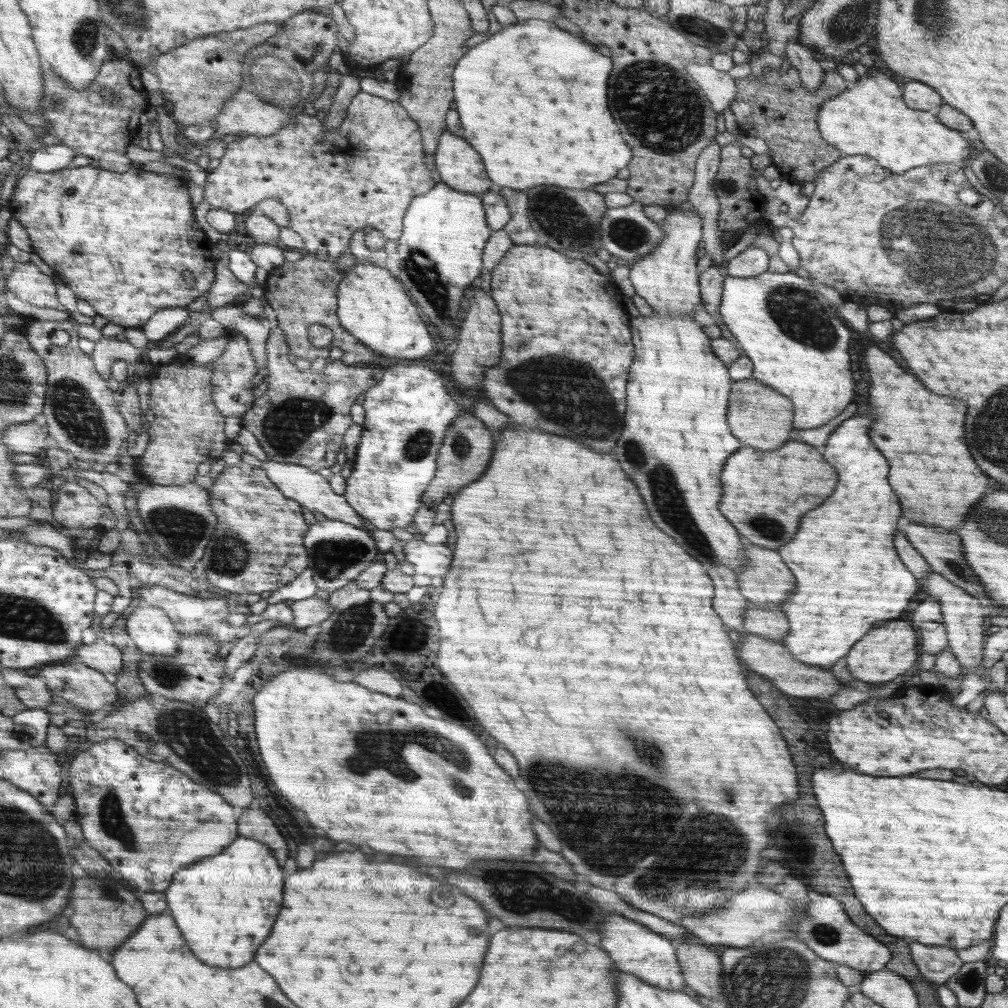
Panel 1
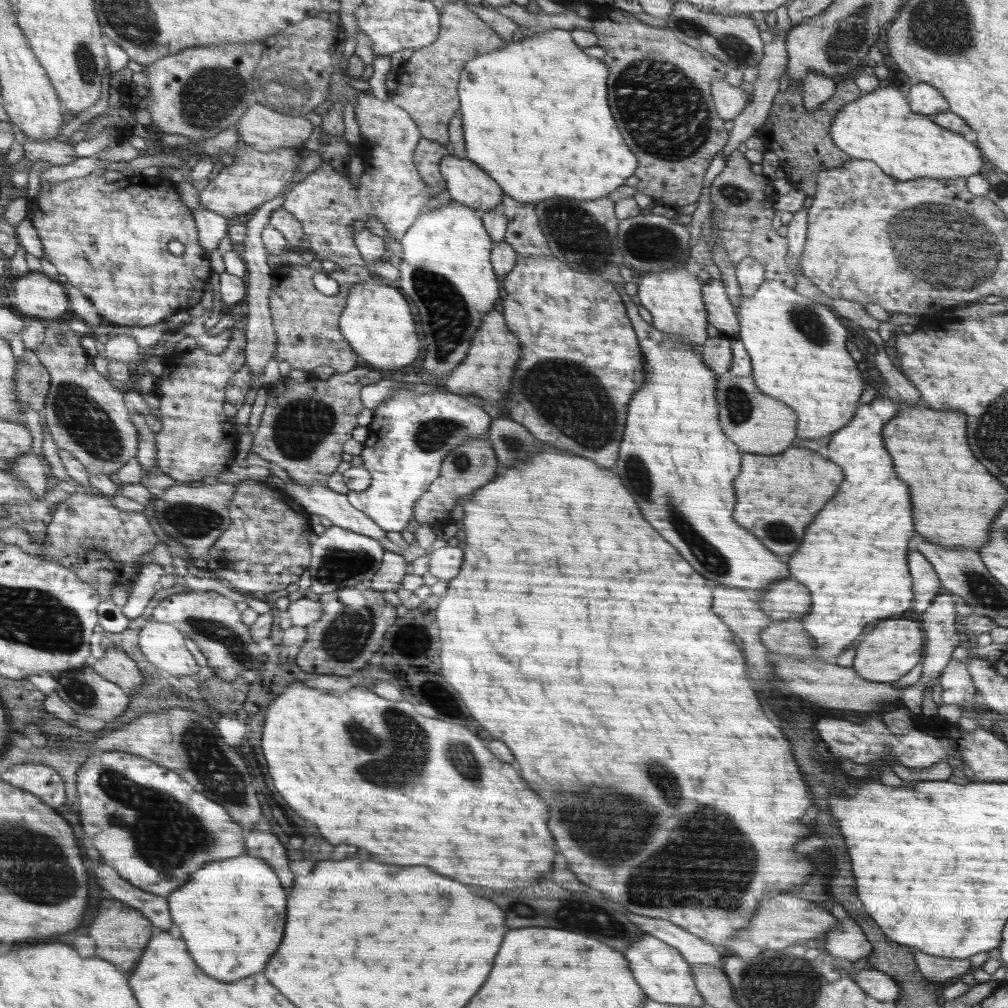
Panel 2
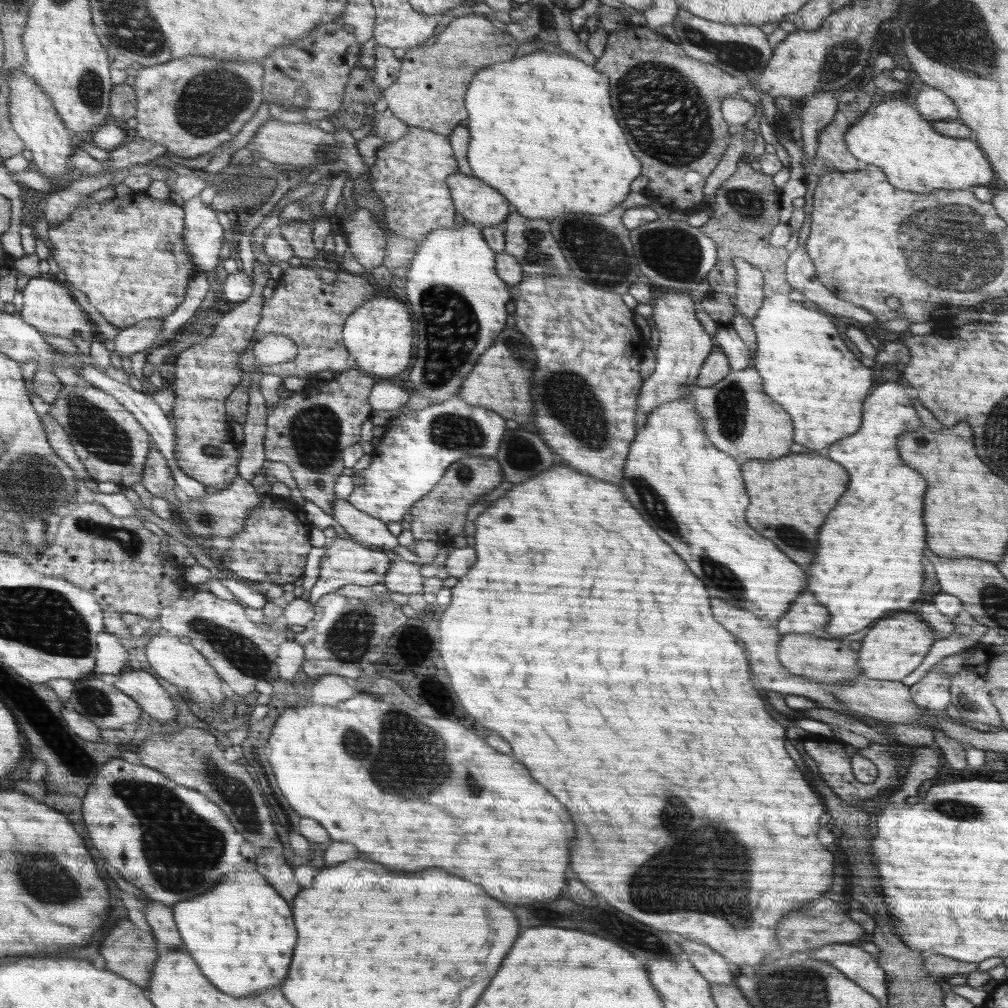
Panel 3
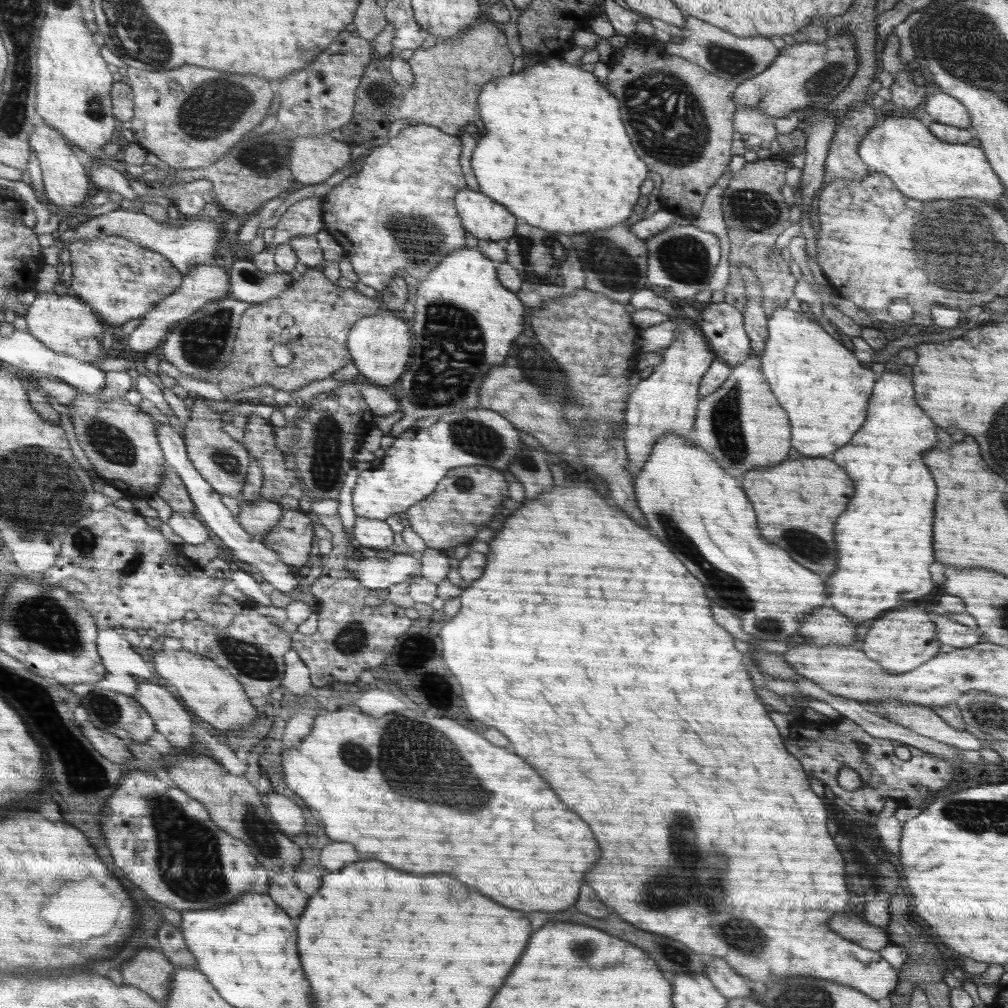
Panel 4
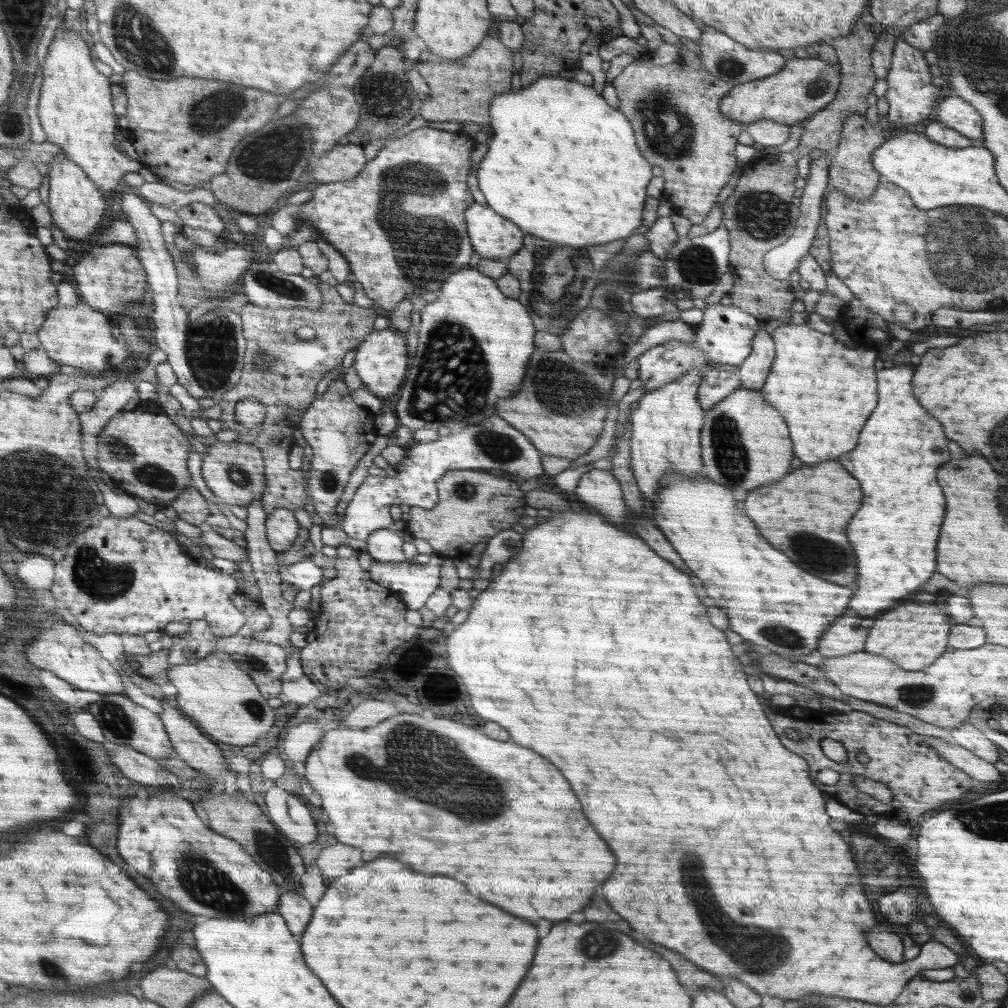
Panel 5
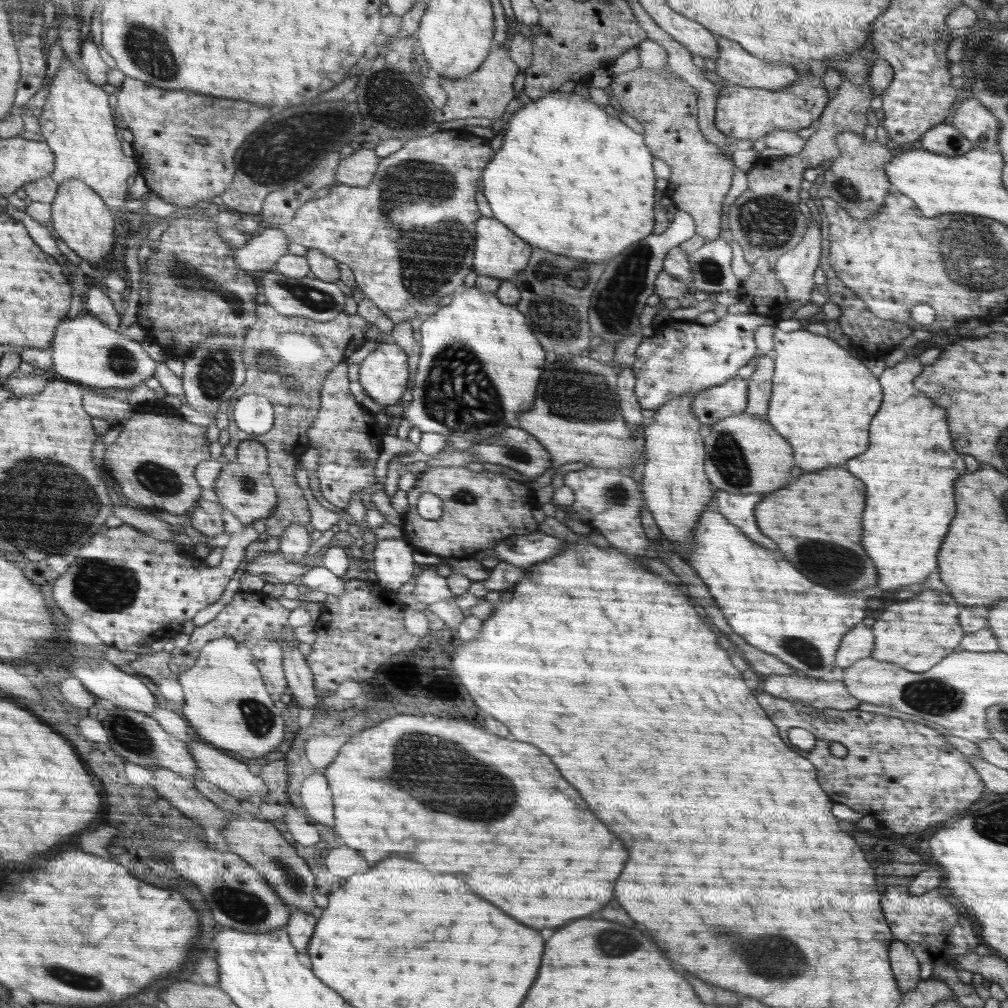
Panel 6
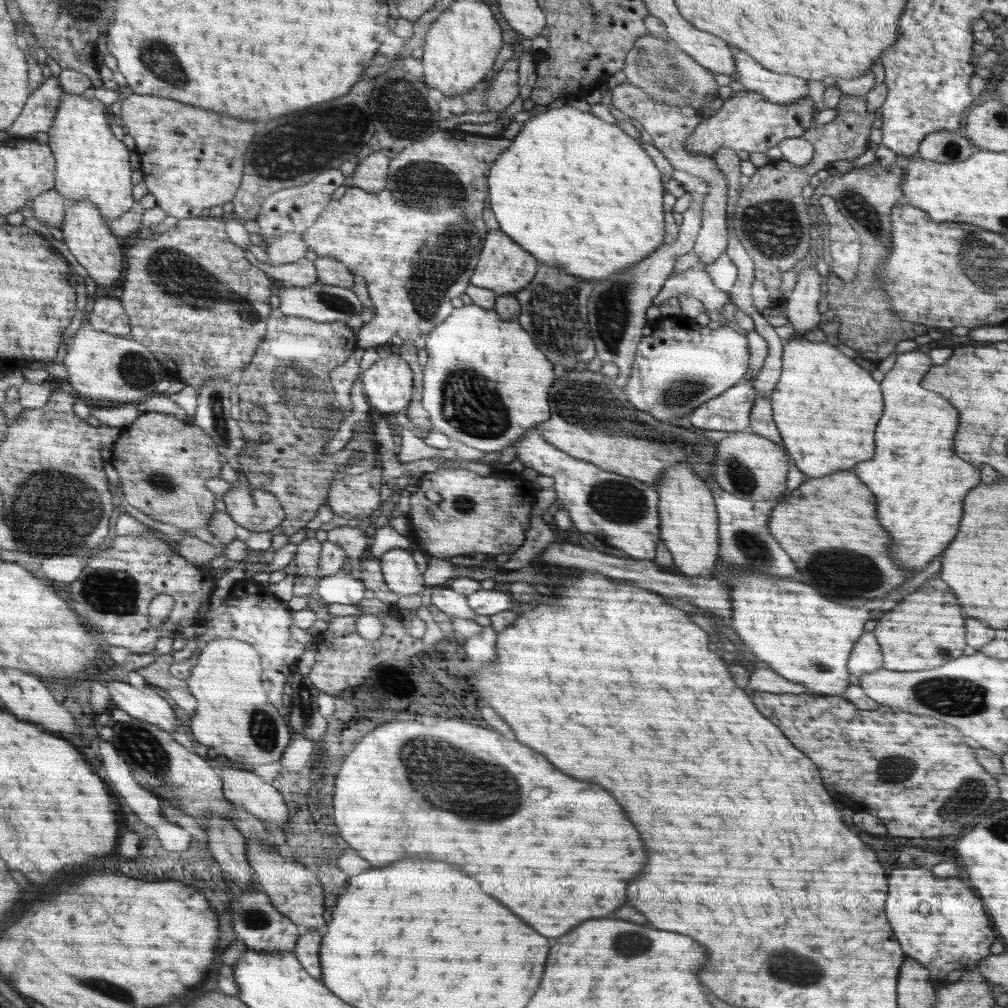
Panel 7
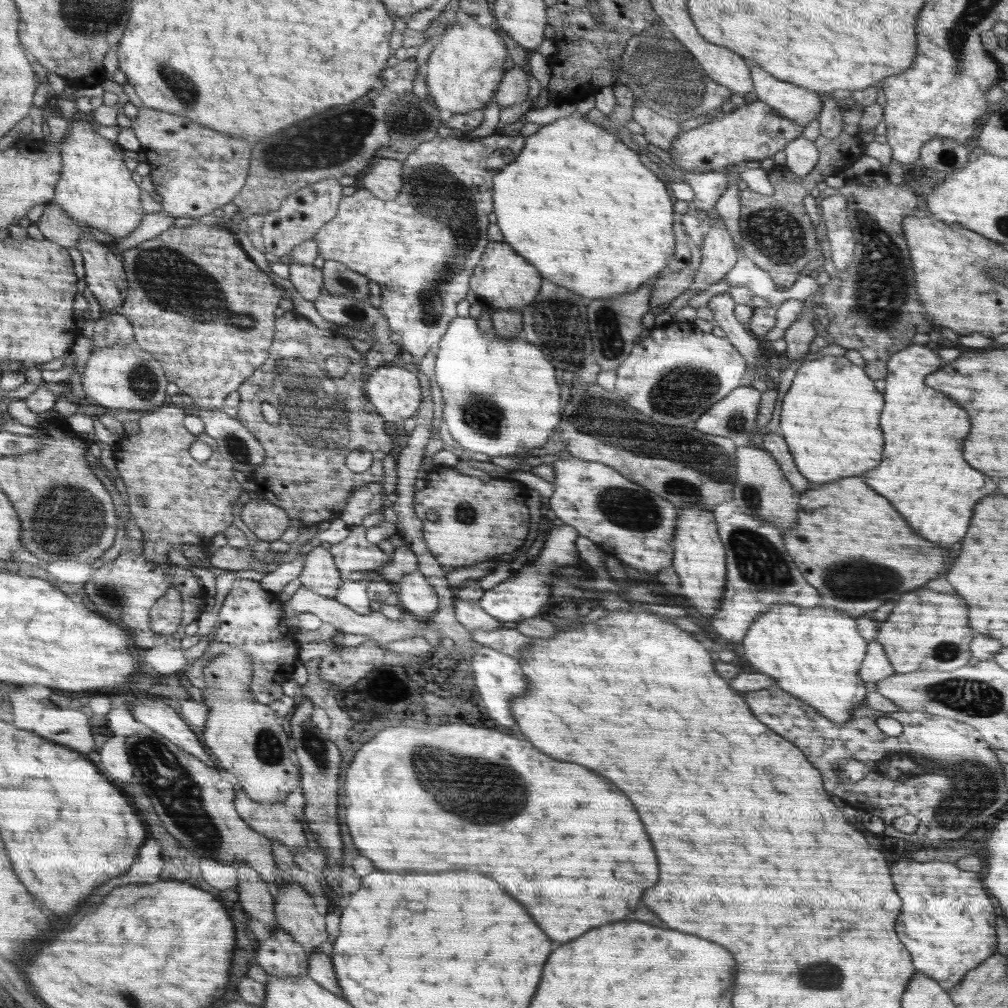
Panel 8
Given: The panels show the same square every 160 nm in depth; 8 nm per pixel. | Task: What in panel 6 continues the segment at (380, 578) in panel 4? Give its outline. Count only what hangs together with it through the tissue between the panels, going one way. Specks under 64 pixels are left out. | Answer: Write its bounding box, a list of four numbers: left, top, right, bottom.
[412,568,456,605]

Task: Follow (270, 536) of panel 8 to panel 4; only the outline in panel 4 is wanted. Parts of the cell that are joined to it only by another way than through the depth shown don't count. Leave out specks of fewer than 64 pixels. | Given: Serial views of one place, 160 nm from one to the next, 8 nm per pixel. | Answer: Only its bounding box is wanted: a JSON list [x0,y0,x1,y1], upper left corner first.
[182,396,251,499]

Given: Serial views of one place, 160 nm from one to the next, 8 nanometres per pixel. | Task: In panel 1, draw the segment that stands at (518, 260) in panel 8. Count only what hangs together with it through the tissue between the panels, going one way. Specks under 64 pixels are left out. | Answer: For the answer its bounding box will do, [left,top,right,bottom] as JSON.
[433,131,494,197]

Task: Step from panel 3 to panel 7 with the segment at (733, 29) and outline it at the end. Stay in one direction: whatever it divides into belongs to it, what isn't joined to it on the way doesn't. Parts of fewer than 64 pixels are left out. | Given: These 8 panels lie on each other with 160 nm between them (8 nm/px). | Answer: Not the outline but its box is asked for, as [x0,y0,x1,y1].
[733,52,809,105]

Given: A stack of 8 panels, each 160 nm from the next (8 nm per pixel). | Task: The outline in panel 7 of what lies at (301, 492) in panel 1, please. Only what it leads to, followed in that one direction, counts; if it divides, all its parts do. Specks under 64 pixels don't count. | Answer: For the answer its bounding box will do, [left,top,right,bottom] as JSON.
[379,548,424,596]

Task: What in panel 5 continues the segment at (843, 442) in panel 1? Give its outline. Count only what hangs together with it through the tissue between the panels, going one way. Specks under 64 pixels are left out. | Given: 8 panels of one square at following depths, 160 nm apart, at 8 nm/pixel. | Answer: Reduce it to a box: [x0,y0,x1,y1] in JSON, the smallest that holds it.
[838,364,950,616]

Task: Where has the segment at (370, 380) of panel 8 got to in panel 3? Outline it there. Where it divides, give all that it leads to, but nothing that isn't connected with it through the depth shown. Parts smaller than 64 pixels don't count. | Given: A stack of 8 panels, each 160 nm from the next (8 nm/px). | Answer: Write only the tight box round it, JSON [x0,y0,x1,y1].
[343,294,412,376]

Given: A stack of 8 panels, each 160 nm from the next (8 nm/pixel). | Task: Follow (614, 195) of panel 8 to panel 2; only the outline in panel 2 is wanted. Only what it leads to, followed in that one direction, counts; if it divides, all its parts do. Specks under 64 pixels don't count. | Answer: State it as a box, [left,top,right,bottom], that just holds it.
[459,29,638,203]

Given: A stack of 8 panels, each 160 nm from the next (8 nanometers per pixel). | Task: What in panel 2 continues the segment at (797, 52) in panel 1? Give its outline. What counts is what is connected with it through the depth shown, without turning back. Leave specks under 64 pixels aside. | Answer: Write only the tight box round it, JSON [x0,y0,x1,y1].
[797,71,837,112]

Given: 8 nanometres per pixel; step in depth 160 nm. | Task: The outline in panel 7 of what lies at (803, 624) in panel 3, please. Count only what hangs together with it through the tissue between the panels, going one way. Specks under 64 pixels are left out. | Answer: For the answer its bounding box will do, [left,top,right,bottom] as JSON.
[848,634,882,678]

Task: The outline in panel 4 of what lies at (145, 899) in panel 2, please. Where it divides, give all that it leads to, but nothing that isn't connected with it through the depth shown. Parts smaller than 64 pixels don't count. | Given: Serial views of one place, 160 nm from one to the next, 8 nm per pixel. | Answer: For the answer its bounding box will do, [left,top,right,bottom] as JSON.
[156,924,197,968]

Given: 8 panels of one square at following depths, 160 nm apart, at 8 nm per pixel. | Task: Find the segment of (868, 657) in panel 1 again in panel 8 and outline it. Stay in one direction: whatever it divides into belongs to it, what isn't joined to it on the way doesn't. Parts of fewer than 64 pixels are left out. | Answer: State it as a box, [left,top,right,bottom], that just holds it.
[876,588,972,674]

